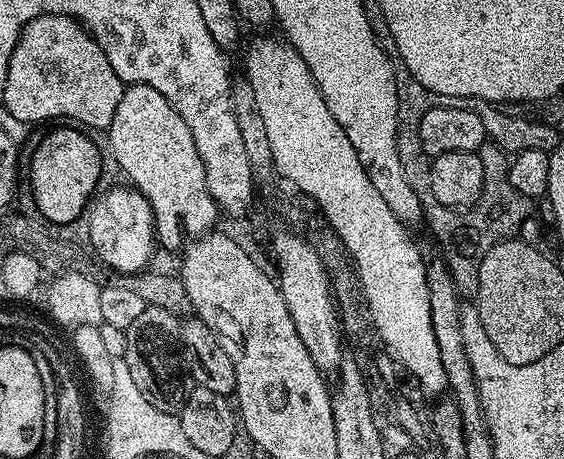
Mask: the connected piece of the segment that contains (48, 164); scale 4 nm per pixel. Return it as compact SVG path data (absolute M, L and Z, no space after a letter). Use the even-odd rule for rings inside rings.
M53 125L29 155L29 187L40 218L48 223L76 224L101 183L101 153L90 137L68 125Z

